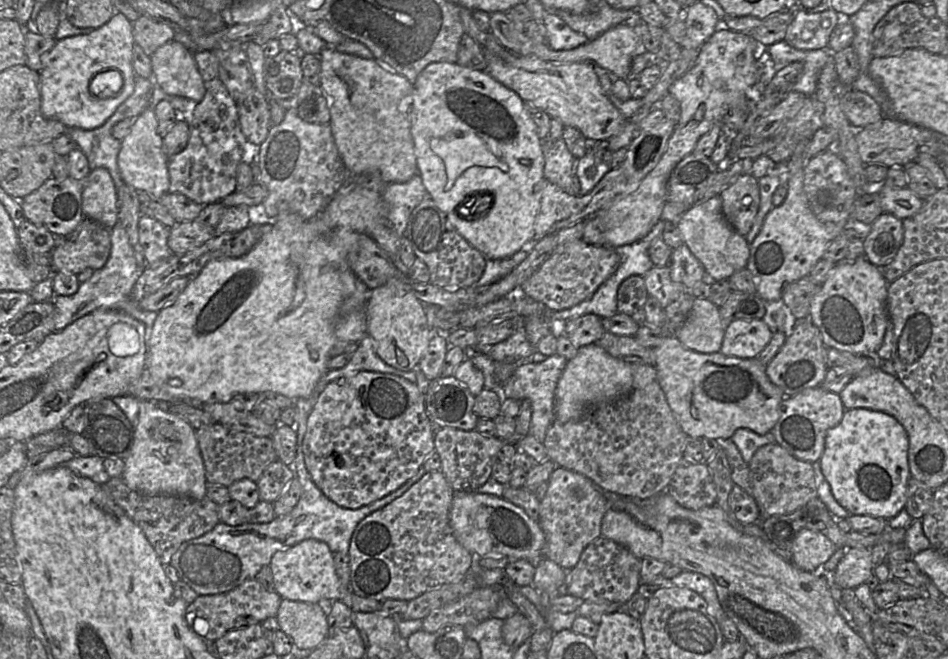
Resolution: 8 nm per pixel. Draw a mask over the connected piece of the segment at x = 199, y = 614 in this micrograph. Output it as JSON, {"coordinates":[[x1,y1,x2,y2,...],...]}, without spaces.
{"coordinates":[[255,578,248,579,233,590,216,595,198,595,185,611,188,627,199,636,216,641,226,632,252,624,261,624,265,619,276,617,282,598,276,591,268,591]]}

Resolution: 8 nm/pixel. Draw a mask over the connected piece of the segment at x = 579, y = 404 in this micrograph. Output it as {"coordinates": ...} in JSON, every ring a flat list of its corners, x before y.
{"coordinates":[[597,344,578,348,577,354,567,360,555,391,554,417,560,423,579,419,586,410,600,404,614,402,628,395,633,386,632,364,608,354]]}

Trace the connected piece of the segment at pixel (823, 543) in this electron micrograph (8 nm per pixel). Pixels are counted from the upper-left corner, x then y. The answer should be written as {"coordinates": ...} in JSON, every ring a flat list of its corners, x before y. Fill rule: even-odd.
{"coordinates":[[801,529,792,544,792,563,804,571,814,571,833,555,838,547,820,531]]}

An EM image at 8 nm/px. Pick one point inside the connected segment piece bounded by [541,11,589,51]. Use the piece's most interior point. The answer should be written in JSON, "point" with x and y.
{"point":[559,36]}

